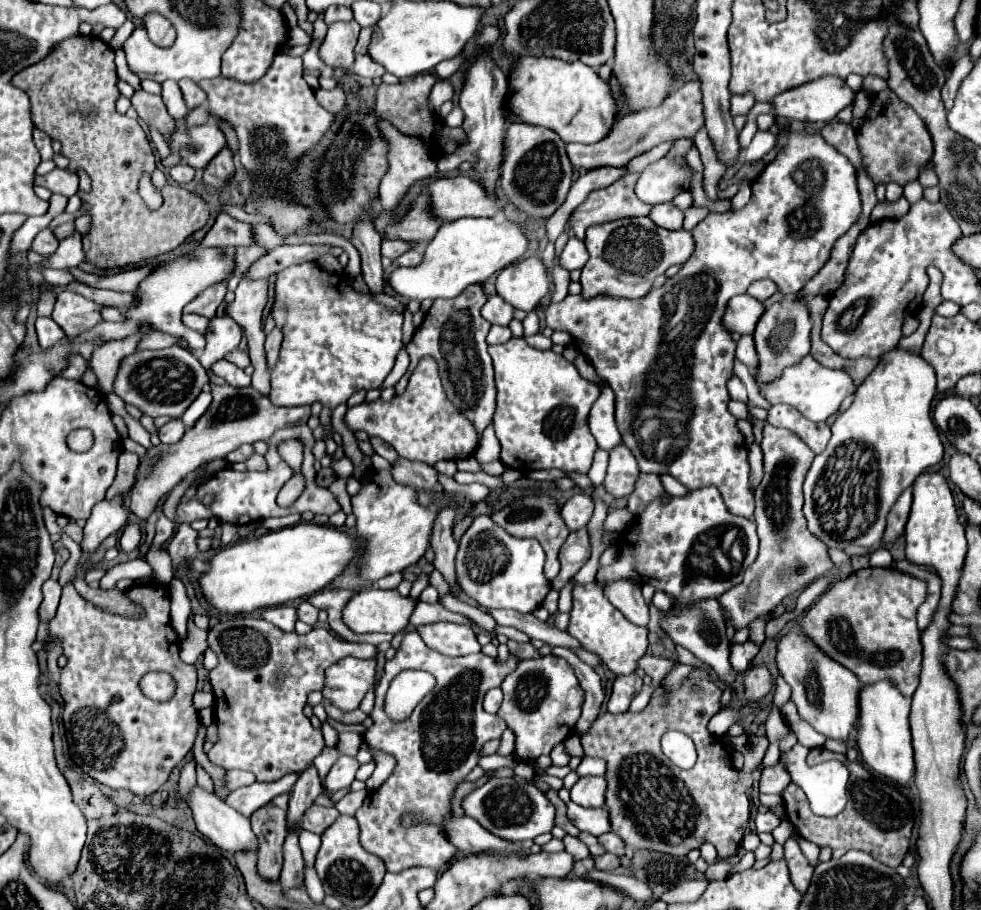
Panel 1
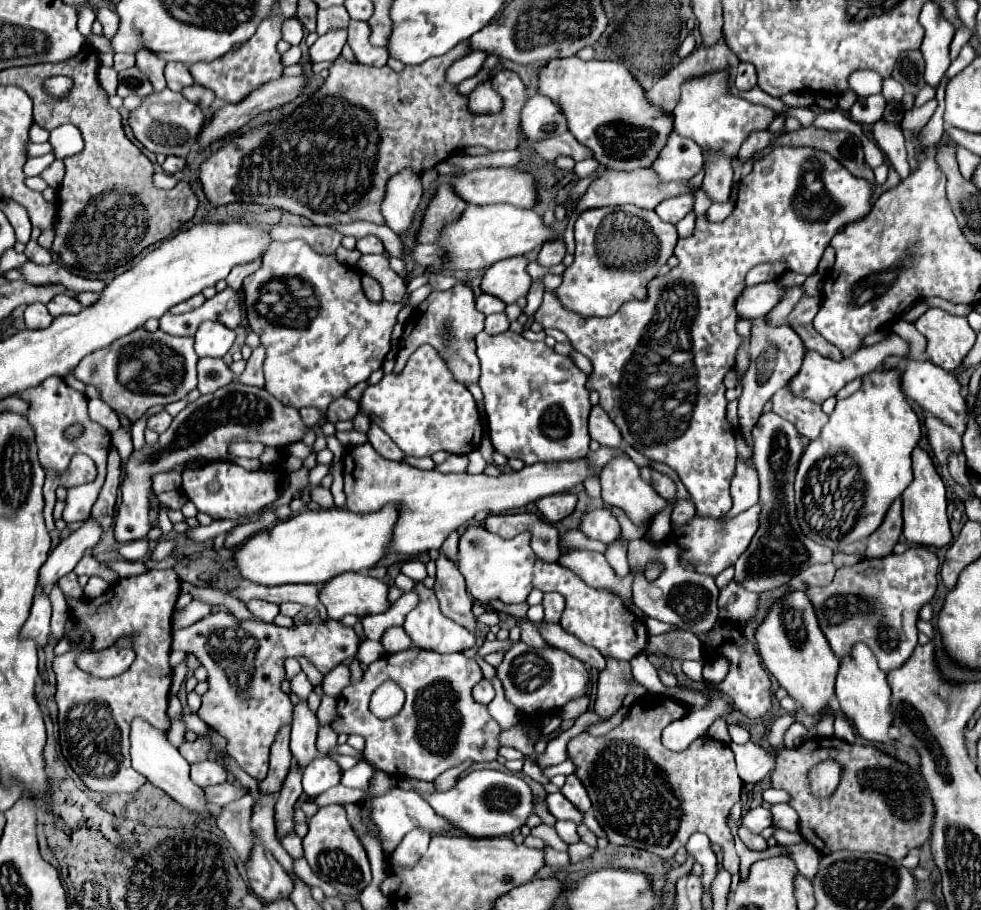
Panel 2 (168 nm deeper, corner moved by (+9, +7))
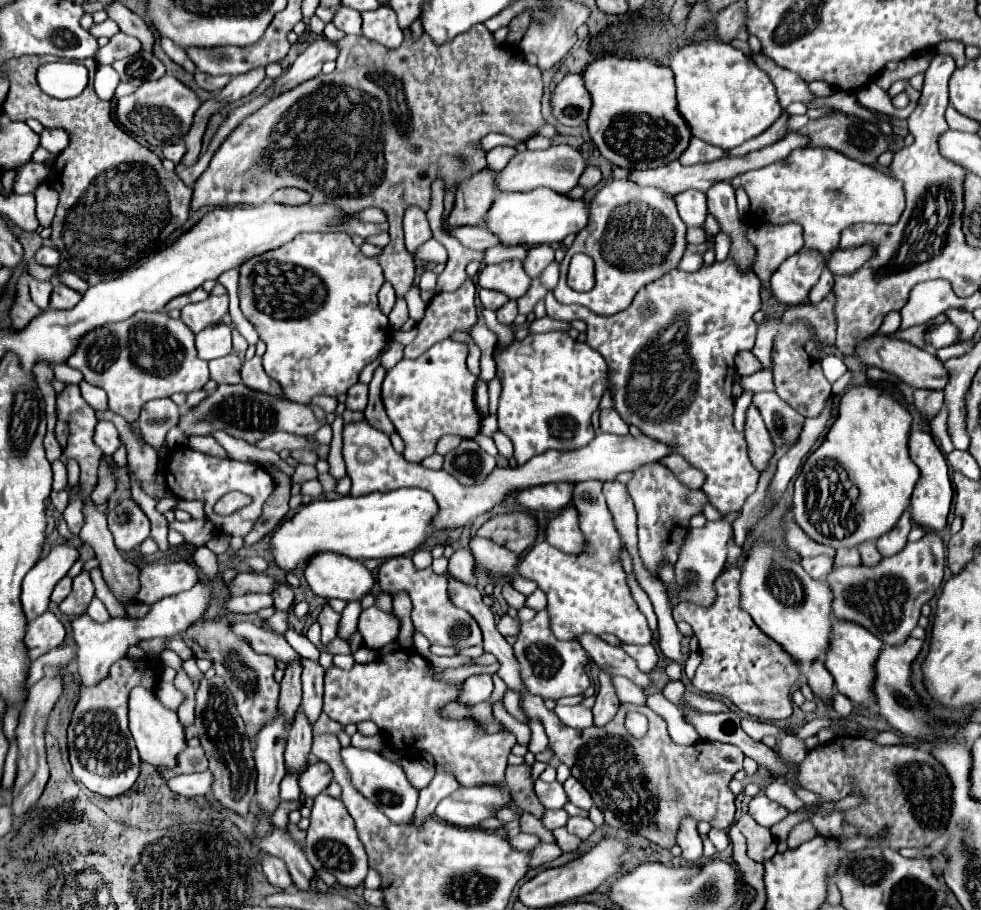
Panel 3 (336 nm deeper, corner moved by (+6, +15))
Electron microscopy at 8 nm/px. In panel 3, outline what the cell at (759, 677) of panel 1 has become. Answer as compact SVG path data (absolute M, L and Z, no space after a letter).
M732 567L722 571L714 581L716 601L710 607L702 607L690 601L674 607L674 621L690 623L694 635L700 641L702 663L696 669L692 685L706 695L730 699L742 713L762 719L780 721L792 715L792 691L802 675L802 669L772 641L766 633L756 627L752 617L738 607L738 579L740 569Z

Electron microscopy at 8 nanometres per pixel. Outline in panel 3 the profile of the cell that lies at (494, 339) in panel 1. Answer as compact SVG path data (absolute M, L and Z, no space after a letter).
M508 301L504 307L500 307L498 311L498 321L502 323L502 325L512 325L512 321L516 319L516 315L518 315L518 307L516 307L516 301Z

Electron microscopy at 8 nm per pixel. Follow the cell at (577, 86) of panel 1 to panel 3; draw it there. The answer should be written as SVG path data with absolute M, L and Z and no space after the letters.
M600 57L584 71L592 95L588 131L598 151L618 167L656 169L676 161L692 137L688 123L676 109L674 73L648 59Z

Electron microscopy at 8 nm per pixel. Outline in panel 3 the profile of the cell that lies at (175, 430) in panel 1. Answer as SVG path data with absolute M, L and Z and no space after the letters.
M154 399L144 405L138 425L146 443L150 443L156 451L164 443L166 433L176 425L180 419L180 409L172 399Z

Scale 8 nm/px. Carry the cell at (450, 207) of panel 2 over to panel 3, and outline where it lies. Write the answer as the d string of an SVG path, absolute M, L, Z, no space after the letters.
M488 167L462 181L456 193L456 205L448 217L448 227L484 225L488 205L492 205L496 193L496 173Z

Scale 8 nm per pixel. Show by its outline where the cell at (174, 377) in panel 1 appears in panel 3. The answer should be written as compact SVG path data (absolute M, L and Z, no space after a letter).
M136 313L128 321L118 321L112 325L104 325L104 329L94 329L88 337L80 339L76 353L68 359L68 365L82 371L84 379L96 387L102 387L108 393L108 407L122 415L126 421L136 421L140 409L150 399L170 397L172 393L192 393L202 389L208 379L208 363L198 359L194 347L194 333L184 325L182 319L172 319L166 313Z

